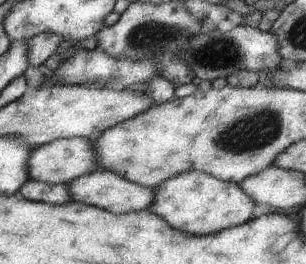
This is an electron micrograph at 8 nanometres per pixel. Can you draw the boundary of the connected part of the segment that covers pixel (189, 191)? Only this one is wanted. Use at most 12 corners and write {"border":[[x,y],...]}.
{"border":[[192,171],[157,189],[149,211],[211,235],[252,220],[240,184]]}

